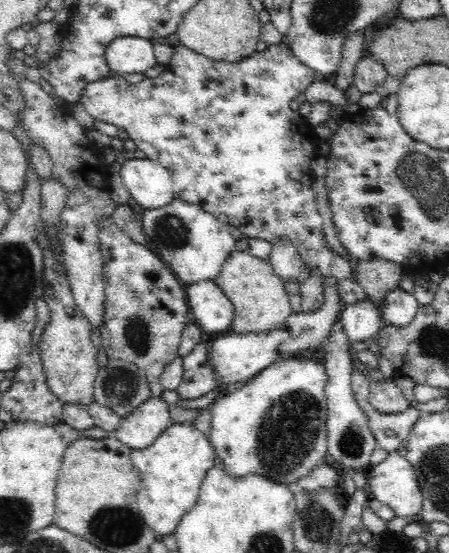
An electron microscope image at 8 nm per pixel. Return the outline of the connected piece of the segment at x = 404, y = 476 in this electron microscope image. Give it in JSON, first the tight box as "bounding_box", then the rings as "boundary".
{"bounding_box":[367,451,423,518],"boundary":[[[398,451],[388,452],[388,457],[367,469],[370,498],[387,505],[395,517],[421,518],[423,496],[409,461]]]}

